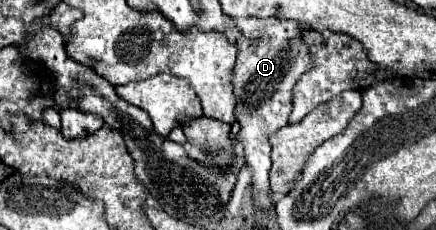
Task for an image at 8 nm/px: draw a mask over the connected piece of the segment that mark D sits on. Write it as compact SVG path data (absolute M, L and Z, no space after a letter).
M242 18L242 20L236 20L236 24L242 30L242 36L236 44L238 58L236 58L236 68L232 74L232 88L234 88L234 96L236 96L234 116L236 116L236 122L240 124L240 132L238 132L236 140L240 140L244 144L246 164L252 172L254 206L262 212L270 212L274 208L274 200L272 200L272 190L270 190L270 182L268 182L268 174L272 168L268 140L274 132L278 132L280 128L286 126L286 120L290 116L290 90L294 88L294 80L298 80L298 76L302 76L302 72L306 72L306 68L310 68L310 54L306 52L306 44L302 44L302 40L298 40L300 30L306 26L300 26L294 20L280 20L280 18Z

